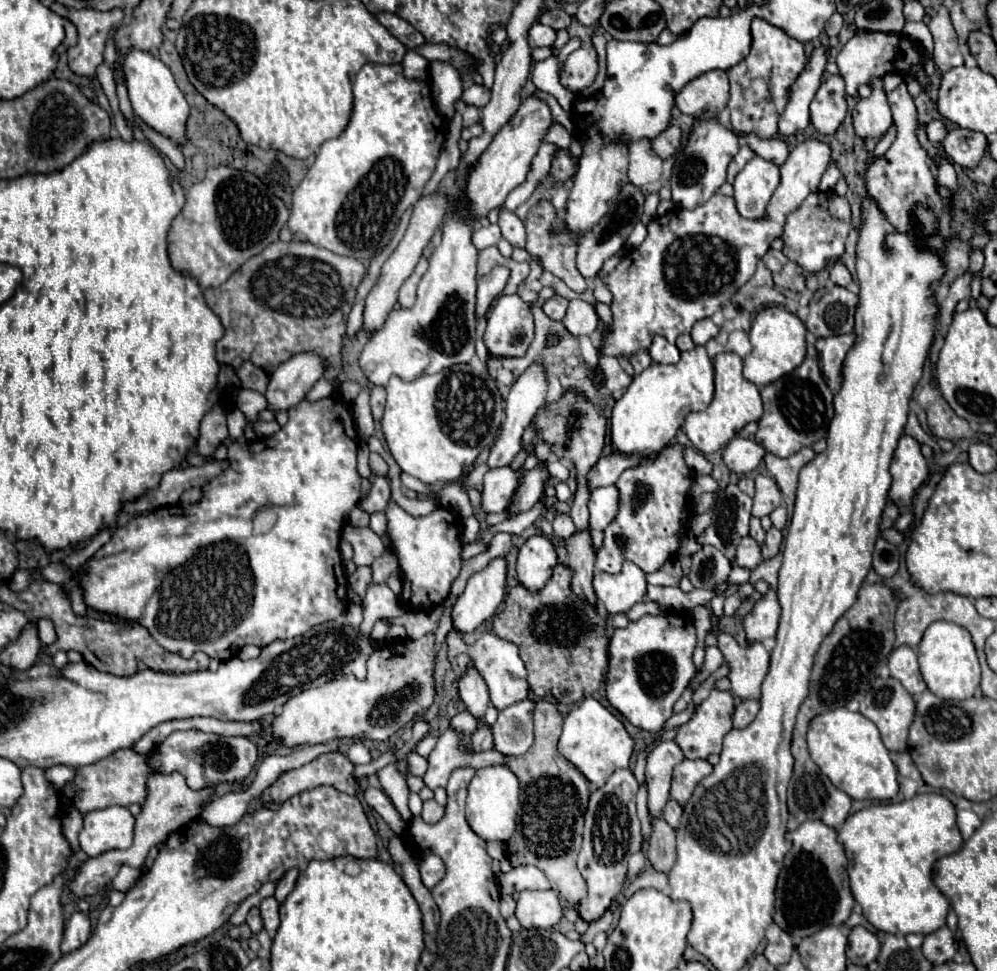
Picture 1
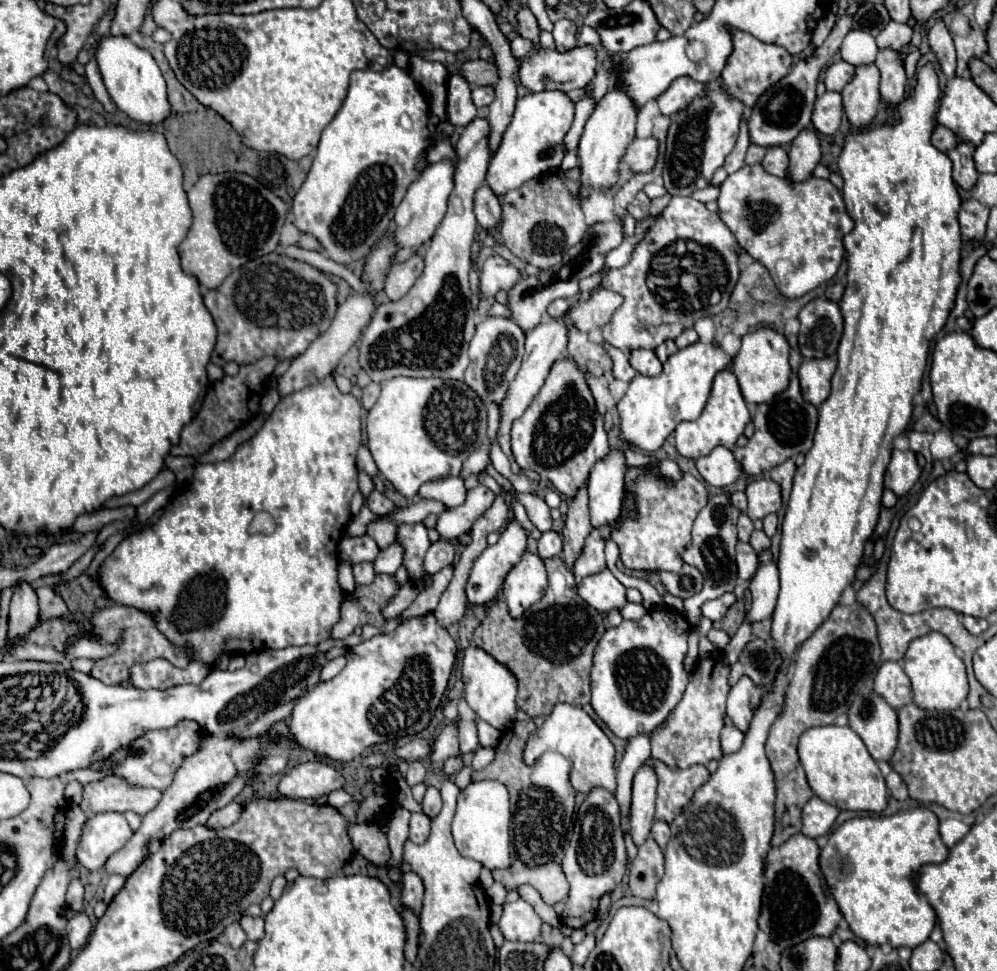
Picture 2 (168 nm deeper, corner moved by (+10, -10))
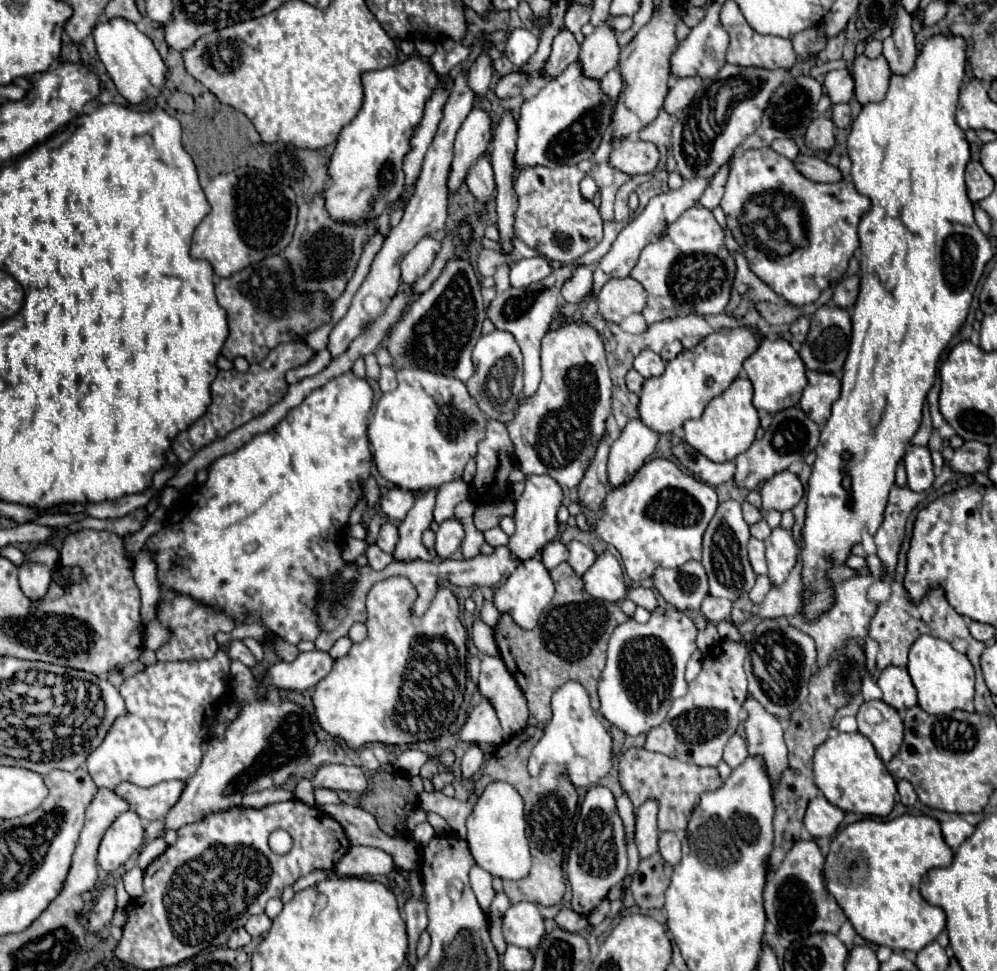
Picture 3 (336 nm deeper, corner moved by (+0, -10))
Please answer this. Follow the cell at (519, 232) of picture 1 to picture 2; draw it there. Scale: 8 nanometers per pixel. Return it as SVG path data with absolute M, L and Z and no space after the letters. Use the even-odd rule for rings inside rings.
M483 184L475 194L475 216L477 216L479 226L489 232L495 230L501 222L501 216L503 216L501 204L493 196L493 192L489 192L487 184Z

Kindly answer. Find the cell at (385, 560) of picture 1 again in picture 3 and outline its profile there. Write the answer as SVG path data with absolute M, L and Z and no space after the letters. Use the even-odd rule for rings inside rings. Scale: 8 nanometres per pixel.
M437 486L421 490L415 506L409 510L407 518L399 524L399 544L393 552L397 560L431 560L427 548L421 542L423 530L429 528L433 520L433 508L435 508L435 496L437 496Z

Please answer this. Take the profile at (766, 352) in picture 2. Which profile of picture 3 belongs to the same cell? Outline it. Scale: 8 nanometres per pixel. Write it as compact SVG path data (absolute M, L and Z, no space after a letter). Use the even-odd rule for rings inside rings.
M763 338L759 348L755 350L755 354L751 354L745 362L743 362L743 370L747 374L747 378L753 382L753 406L757 410L765 410L769 414L781 412L785 408L797 406L801 392L807 384L805 378L805 364L801 362L797 350L783 338L777 340L767 340Z

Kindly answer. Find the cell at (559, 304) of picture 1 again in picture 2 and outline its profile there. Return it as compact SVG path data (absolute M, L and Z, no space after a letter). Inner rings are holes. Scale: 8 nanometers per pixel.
M557 298L557 300L553 300L553 302L549 304L547 314L549 314L551 318L561 318L561 316L565 316L567 308L569 308L569 304L567 304L563 298Z

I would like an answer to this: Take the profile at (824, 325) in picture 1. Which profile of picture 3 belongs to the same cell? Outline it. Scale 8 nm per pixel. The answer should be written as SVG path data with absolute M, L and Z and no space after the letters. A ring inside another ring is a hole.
M821 306L813 318L811 318L811 330L807 334L805 344L799 350L799 356L803 358L805 366L815 372L827 372L827 374L841 374L843 362L847 358L851 342L851 316L843 308L827 308Z

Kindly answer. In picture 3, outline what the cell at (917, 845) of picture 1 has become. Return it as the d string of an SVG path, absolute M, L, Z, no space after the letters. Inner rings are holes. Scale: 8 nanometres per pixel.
M903 814L889 822L885 820L859 820L845 826L833 840L825 860L825 884L843 908L845 916L853 924L855 932L877 946L889 946L891 950L919 952L933 942L945 928L945 912L939 906L927 904L919 894L919 882L931 868L945 868L951 864L953 850L945 844L939 822L929 816Z

